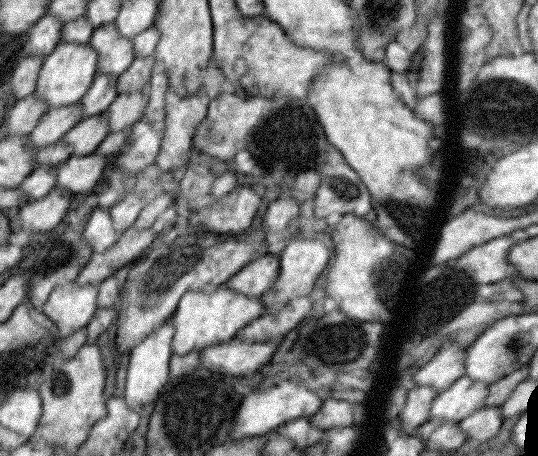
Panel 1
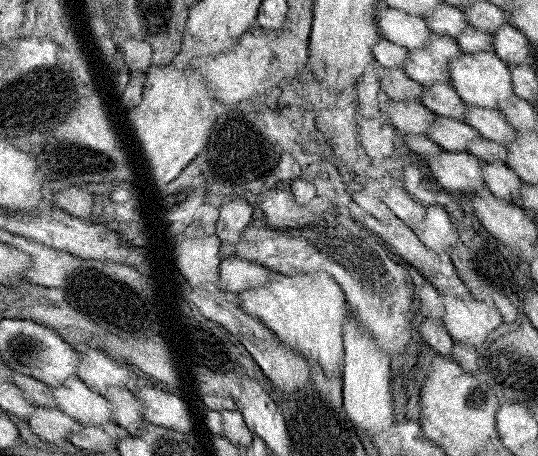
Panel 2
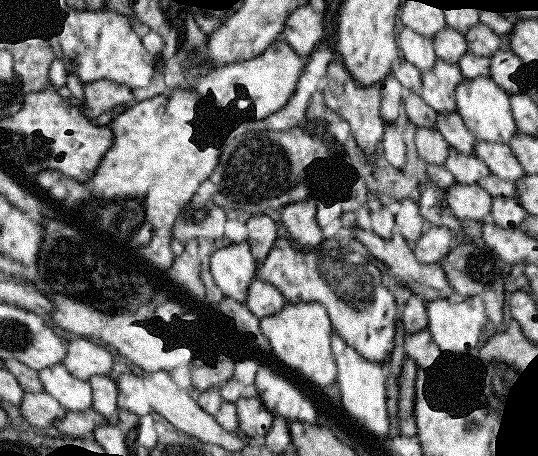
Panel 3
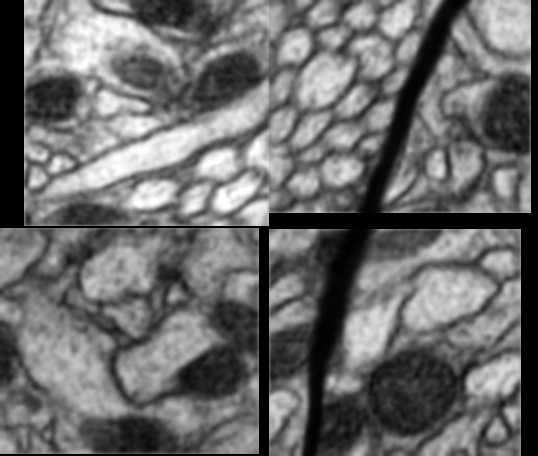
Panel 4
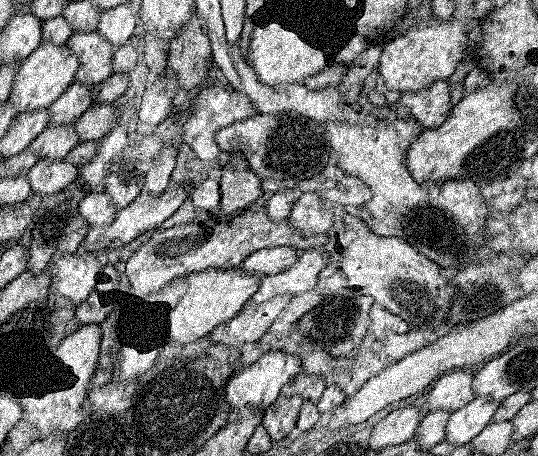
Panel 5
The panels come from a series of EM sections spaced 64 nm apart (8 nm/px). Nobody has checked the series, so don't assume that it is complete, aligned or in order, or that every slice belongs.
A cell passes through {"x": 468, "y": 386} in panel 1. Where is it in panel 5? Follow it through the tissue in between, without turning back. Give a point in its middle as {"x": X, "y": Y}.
{"x": 463, "y": 427}

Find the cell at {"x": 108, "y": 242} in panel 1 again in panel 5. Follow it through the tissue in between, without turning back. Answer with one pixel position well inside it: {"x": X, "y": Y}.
{"x": 99, "y": 208}

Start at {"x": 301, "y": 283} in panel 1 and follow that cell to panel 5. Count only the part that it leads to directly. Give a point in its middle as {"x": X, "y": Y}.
{"x": 315, "y": 219}

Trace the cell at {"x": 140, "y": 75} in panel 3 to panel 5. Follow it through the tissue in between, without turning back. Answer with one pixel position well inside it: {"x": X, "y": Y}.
{"x": 411, "y": 64}

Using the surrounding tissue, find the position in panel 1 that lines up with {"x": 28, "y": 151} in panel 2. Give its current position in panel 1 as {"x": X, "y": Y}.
{"x": 504, "y": 153}

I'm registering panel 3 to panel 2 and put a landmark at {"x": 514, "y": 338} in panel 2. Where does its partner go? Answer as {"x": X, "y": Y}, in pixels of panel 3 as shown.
{"x": 506, "y": 352}

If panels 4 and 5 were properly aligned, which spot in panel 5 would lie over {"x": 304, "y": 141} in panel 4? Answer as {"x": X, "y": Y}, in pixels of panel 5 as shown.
{"x": 18, "y": 143}

